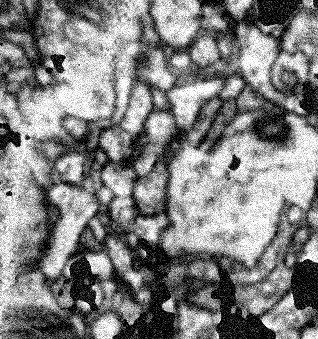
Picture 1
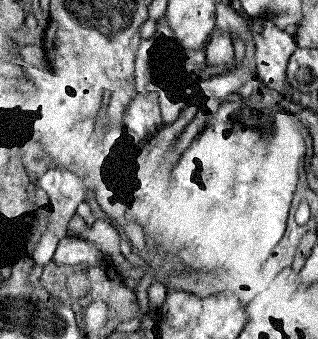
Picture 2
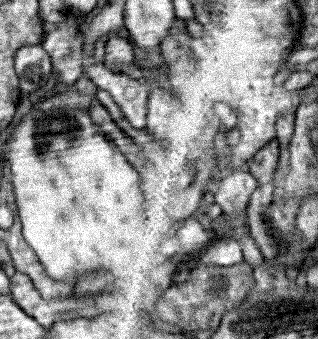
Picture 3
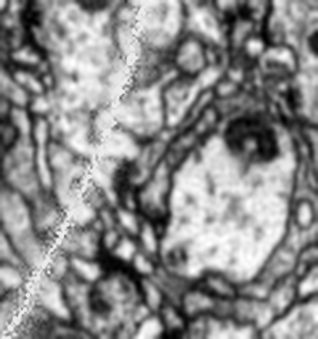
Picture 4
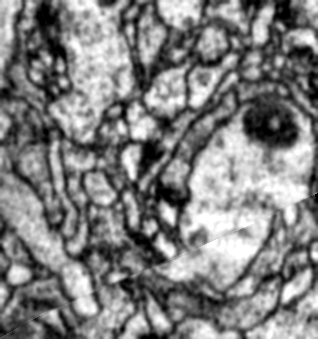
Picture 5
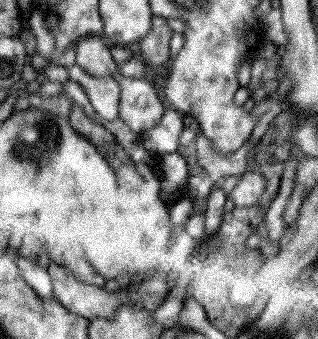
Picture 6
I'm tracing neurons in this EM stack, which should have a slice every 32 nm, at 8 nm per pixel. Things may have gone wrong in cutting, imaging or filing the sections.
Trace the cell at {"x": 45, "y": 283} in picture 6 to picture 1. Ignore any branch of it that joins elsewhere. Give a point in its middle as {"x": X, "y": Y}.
{"x": 317, "y": 249}

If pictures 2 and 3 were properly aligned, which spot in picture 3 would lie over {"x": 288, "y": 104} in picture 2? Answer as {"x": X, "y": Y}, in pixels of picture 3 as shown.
{"x": 50, "y": 102}

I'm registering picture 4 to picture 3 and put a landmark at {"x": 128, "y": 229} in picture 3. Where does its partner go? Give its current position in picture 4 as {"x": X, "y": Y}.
{"x": 184, "y": 228}

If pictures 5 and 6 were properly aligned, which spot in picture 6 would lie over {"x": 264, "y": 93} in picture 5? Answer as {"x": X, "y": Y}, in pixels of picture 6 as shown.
{"x": 41, "y": 105}

